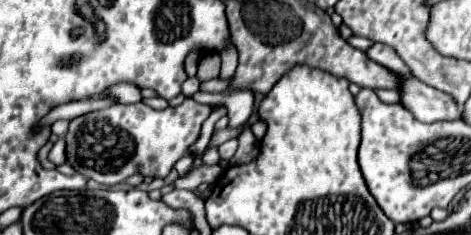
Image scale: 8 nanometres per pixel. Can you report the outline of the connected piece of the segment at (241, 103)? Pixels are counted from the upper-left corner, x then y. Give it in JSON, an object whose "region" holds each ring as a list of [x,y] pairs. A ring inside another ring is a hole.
{"region":[[[226,90],[226,92],[208,93],[198,91],[193,96],[196,102],[213,106],[222,104],[228,110],[228,128],[242,126],[248,116],[254,112],[254,94],[244,90]]]}

